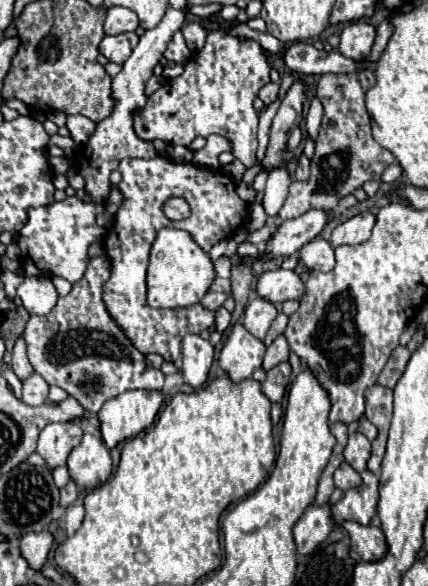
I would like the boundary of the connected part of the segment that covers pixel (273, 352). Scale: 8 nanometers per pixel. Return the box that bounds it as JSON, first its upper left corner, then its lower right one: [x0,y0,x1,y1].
[262,335,290,371]

